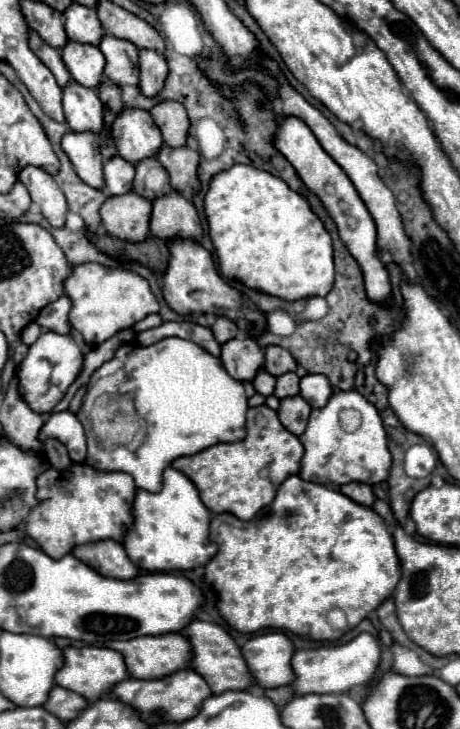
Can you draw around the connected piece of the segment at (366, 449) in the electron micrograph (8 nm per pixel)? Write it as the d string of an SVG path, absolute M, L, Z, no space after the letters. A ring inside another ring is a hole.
M353 389L333 391L325 407L313 409L307 429L299 435L299 439L305 447L299 475L305 481L343 485L349 481L385 483L389 477L391 453L381 417L375 405ZM342 413L345 414L342 416Z

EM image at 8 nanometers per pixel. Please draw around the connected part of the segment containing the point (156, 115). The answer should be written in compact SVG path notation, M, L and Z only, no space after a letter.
M161 101L149 113L169 147L185 145L185 137L189 133L189 117L179 101Z

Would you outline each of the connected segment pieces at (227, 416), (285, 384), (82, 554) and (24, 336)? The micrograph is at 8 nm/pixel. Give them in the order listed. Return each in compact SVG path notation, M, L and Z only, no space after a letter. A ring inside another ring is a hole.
M167 337L151 347L129 353L127 381L123 389L135 391L137 413L147 421L145 439L135 451L117 447L105 451L93 439L87 443L85 463L97 471L123 471L133 477L137 489L161 491L163 469L177 457L199 453L215 443L235 443L246 437L247 397L239 381L225 373L221 359L205 353L193 341Z
M289 371L277 377L277 385L275 385L275 397L277 399L285 399L285 397L293 397L299 393L299 377L297 373Z
M99 541L83 547L75 547L73 555L101 573L103 577L129 581L139 575L137 565L127 557L125 547L117 541Z
M29 323L29 325L23 329L23 333L21 333L21 341L23 341L25 345L33 345L33 341L37 341L39 335L41 335L41 327L39 327L37 323Z

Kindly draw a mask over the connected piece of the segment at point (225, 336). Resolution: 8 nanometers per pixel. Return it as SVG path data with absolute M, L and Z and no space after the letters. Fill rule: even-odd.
M217 317L215 323L213 323L213 327L211 327L211 331L213 331L215 339L217 339L221 345L223 345L225 341L229 341L229 339L233 339L233 337L239 335L237 325L235 325L233 321L229 321L227 317Z

